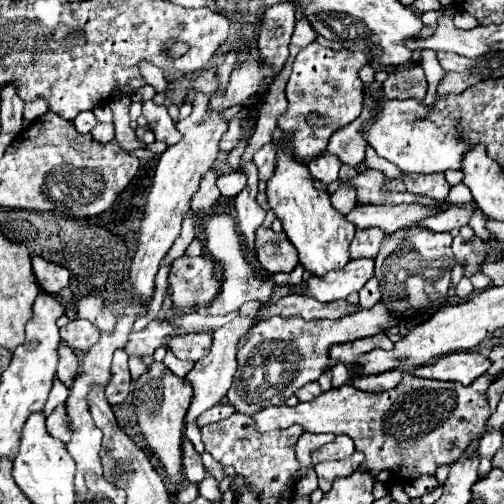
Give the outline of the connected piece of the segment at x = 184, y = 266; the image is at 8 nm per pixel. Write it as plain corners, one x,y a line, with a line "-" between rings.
208,255
200,257
180,257
170,269
170,287
172,287
172,305
176,311
194,311
208,305
220,283
214,277
216,263

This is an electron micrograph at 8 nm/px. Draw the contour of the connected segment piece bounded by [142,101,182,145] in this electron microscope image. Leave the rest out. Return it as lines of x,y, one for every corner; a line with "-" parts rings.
144,101
142,113
152,127
152,133
156,135
158,141
164,141
166,145
174,145
182,139
180,131
176,131
176,125
172,117
166,111
166,105
156,105
154,101

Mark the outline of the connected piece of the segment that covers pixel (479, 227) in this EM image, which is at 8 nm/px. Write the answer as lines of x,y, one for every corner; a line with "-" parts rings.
476,211
468,225
474,229
474,233
476,233
478,237
482,237
482,239
486,239
486,241
490,241
490,243
498,243
498,241
494,241
494,239
490,237
490,233
488,233
486,227
484,227
484,223
486,223
486,217
484,217
480,211

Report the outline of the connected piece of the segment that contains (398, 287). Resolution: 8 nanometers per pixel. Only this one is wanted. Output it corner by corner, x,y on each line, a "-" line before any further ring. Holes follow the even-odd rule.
414,227
412,231
396,231
386,235
382,241
382,247
376,255
376,277
380,281
382,291
382,303
386,307
404,319
398,327
406,331
406,327
412,323
418,325
422,321
422,313
428,311
430,303
436,303
440,299
446,299
450,289
450,271
454,267
454,255
452,255
452,235
450,233
434,233
424,231
422,227
-
394,245
410,245
410,251
394,253

